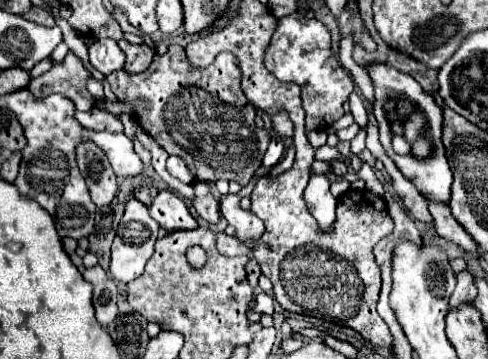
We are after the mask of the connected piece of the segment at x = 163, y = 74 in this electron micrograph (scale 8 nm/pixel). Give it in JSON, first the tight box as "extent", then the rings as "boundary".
{"extent":[108,45,270,187],"boundary":[[[170,45],[167,54],[154,61],[154,65],[150,65],[142,73],[126,73],[124,69],[110,73],[108,83],[112,87],[112,93],[124,101],[134,101],[140,97],[152,101],[152,109],[148,109],[146,115],[140,115],[144,129],[158,141],[158,145],[168,151],[168,155],[178,155],[180,159],[184,159],[196,179],[212,183],[226,179],[238,181],[242,187],[246,187],[252,175],[262,167],[262,155],[270,143],[270,137],[266,129],[258,129],[254,123],[256,109],[252,107],[252,103],[248,103],[240,89],[240,67],[236,57],[232,53],[220,53],[210,67],[200,69],[190,65],[180,45]]]}

